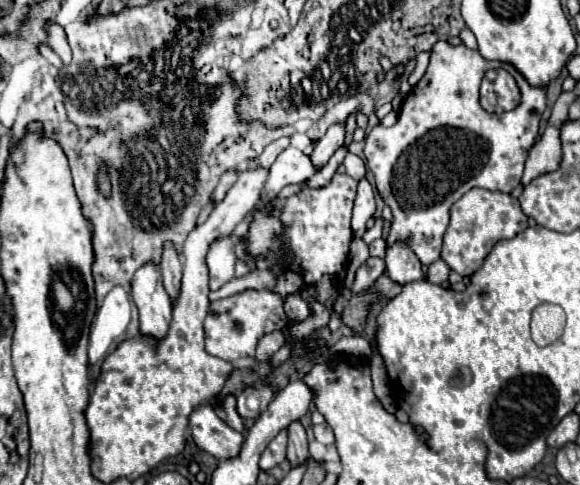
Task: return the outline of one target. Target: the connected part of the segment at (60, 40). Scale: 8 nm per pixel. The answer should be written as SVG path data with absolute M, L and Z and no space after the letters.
M47 21L43 25L45 33L47 33L47 43L49 47L61 57L63 63L69 63L71 61L71 49L67 45L67 37L65 37L65 31L63 27L57 23L57 21Z

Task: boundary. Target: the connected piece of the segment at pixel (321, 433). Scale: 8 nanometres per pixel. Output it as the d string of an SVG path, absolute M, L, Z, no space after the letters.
M323 423L323 425L315 425L315 427L313 427L313 431L315 431L315 439L317 439L319 443L323 443L323 445L335 443L333 429L331 429L327 423Z

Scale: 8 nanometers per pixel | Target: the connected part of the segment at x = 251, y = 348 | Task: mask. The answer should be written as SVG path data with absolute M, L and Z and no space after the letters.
M285 271L277 279L275 293L273 291L255 291L247 289L237 295L231 295L227 299L215 301L209 307L209 315L205 319L205 349L209 355L215 355L219 359L225 359L229 363L241 359L241 357L253 357L257 341L271 333L285 329L287 317L283 311L283 297L289 293L297 293L303 287L303 279L291 271Z

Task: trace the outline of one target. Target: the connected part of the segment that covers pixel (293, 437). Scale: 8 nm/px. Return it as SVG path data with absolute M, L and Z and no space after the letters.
M299 421L289 425L289 445L287 445L287 461L291 467L303 465L309 459L309 449L307 449L307 435L305 429L301 427Z

